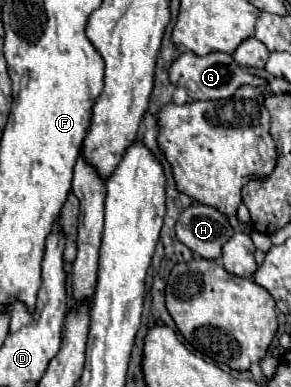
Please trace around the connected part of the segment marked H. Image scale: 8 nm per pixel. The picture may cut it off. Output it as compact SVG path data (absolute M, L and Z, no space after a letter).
M193 204L185 208L175 224L177 240L201 258L215 260L221 256L221 246L235 230L227 218L211 206Z

